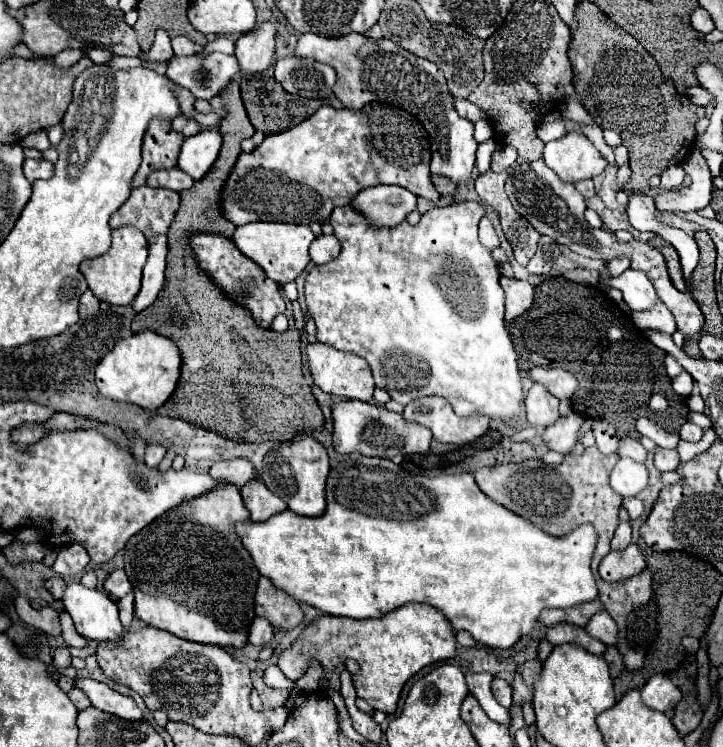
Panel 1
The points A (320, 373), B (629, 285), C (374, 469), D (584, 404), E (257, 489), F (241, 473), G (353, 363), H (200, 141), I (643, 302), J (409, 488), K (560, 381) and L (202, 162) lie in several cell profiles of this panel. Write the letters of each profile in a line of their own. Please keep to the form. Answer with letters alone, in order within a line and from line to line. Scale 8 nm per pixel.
A G
B I
C J
D
E
F
H L
K

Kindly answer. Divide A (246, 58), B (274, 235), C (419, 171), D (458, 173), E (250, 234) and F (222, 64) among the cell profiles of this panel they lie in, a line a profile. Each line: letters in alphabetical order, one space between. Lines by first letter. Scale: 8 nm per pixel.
A
B E
C
D
F

